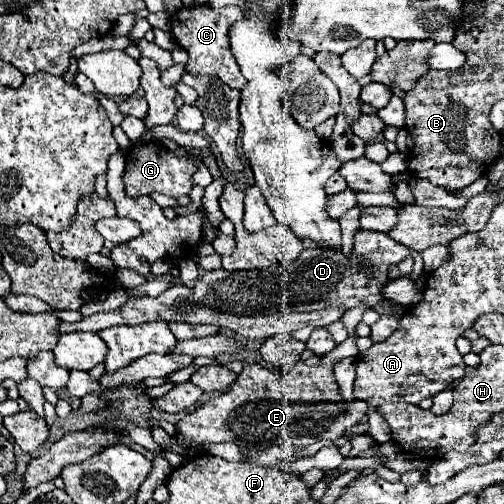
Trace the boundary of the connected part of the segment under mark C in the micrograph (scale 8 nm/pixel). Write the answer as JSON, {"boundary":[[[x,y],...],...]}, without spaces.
{"boundary":[[[194,5],[194,7],[182,7],[170,17],[170,31],[176,39],[176,43],[188,53],[186,61],[186,73],[190,75],[212,75],[216,79],[222,79],[234,89],[244,89],[246,79],[240,73],[240,67],[230,51],[230,39],[228,29],[244,19],[244,13],[236,5],[226,5],[220,9],[214,9],[210,5]]]}

